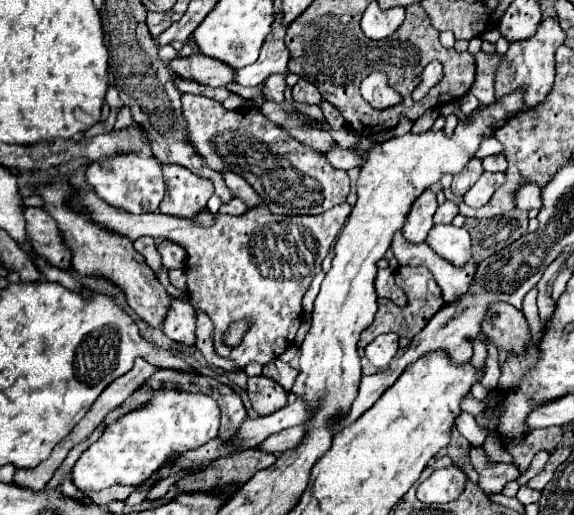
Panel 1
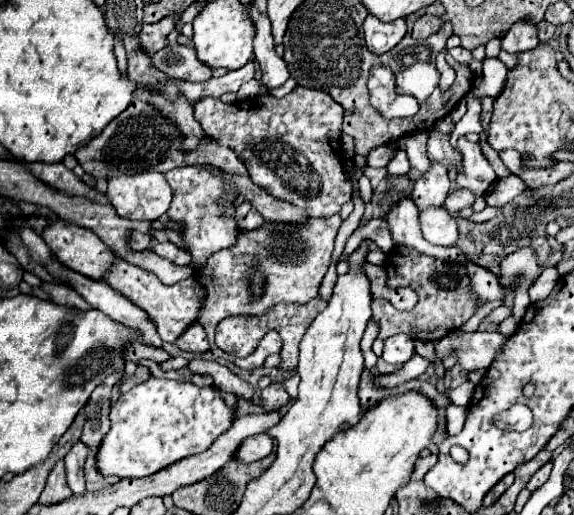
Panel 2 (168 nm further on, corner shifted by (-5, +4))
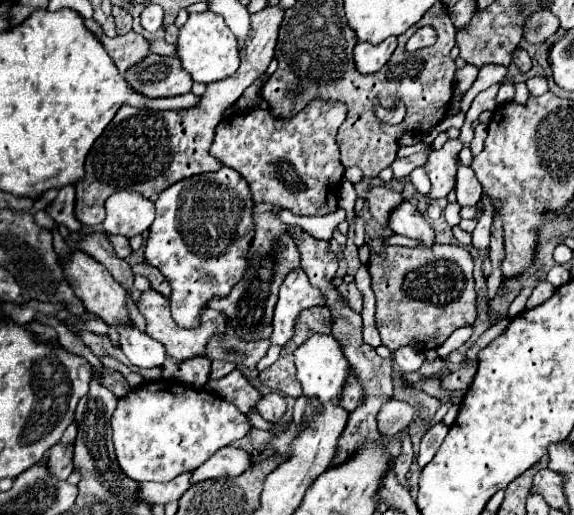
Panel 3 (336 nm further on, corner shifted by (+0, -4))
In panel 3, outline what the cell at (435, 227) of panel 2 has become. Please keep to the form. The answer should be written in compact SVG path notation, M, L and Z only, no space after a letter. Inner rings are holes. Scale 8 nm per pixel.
M403 200L399 206L395 206L391 210L387 226L391 228L393 234L401 234L401 236L409 236L409 238L419 238L423 246L435 242L435 232L429 226L425 214L421 214L417 210L417 206L413 206L407 200Z

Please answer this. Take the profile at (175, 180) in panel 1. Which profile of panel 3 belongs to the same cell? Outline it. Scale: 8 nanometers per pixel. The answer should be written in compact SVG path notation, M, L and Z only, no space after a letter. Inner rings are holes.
M225 166L215 172L185 178L157 196L157 216L145 240L145 264L155 266L171 284L171 314L181 328L197 328L201 322L201 310L209 304L209 300L215 296L229 296L231 288L245 276L249 246L255 234L253 206L255 202L251 198L249 184L241 178L237 170Z

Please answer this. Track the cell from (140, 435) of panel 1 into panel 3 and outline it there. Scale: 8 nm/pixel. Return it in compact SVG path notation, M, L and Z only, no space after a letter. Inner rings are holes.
M159 380L137 386L127 396L119 398L117 410L113 412L111 418L111 430L113 430L113 444L119 466L129 478L137 482L169 482L183 472L199 468L219 448L229 446L231 442L243 438L251 430L251 424L247 416L239 412L239 408L227 404L227 400L219 400L219 396L209 394L207 390L193 390L193 388L185 390L179 384Z

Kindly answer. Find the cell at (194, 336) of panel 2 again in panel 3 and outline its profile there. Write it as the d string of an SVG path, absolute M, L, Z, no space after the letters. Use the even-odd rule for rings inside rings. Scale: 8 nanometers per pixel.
M207 358L185 360L181 364L165 360L165 366L161 368L161 376L165 380L181 382L187 388L205 388L209 382L209 374L211 374L211 360Z

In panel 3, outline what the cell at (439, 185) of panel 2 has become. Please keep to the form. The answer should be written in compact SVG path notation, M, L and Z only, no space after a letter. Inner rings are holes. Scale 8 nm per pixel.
M447 140L441 150L431 152L425 164L425 172L431 180L431 198L445 198L455 186L457 162L463 144L461 140Z

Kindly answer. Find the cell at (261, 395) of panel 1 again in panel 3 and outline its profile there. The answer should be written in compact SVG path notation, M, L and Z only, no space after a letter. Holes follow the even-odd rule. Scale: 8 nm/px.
M267 394L259 400L257 404L257 412L269 420L269 422L279 422L279 418L285 414L287 410L287 404L285 404L285 398L281 394Z

